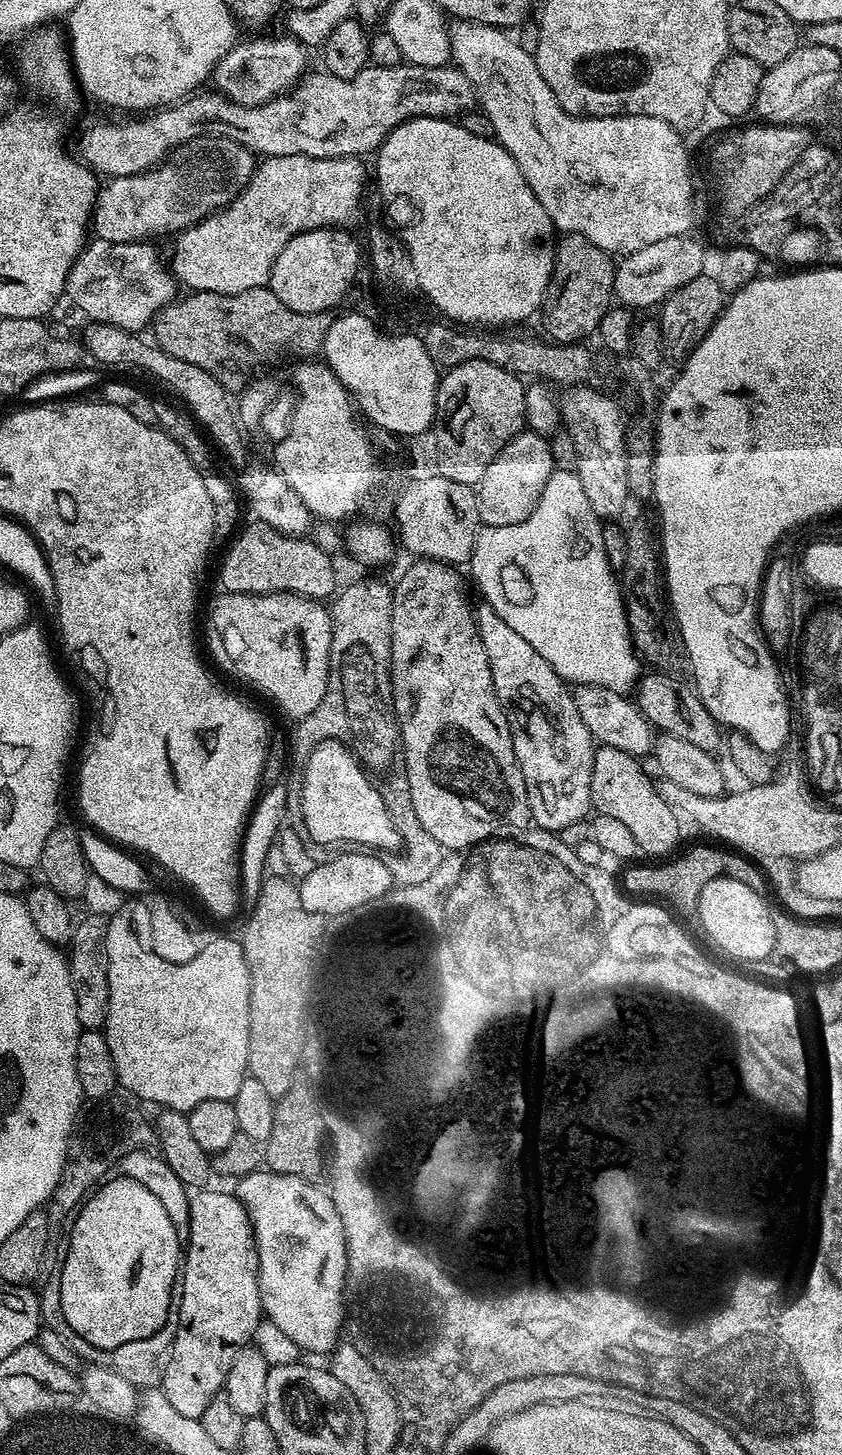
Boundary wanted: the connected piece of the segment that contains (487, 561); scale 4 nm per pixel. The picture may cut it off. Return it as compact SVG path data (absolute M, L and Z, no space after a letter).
M556 468L546 482L542 494L538 498L538 506L522 522L514 526L487 526L486 530L481 531L478 539L474 542L474 550L470 561L472 576L476 579L476 584L480 587L483 603L488 604L502 618L502 622L507 622L517 634L522 634L534 650L544 659L545 665L555 672L561 680L572 686L592 685L594 687L608 687L610 690L621 693L631 693L635 689L642 675L642 661L636 648L632 645L632 635L628 629L628 616L624 612L624 593L621 591L621 581L617 573L612 570L610 562L607 561L606 550L602 546L602 534L604 528L599 516L590 510L590 502L586 498L586 493L582 490L582 482L578 474L571 468Z

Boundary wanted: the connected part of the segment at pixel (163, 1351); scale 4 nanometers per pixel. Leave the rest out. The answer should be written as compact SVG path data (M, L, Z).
M64 1234L50 1236L47 1240L46 1248L43 1250L43 1261L40 1263L40 1277L36 1288L39 1298L40 1319L45 1327L48 1327L56 1334L60 1334L63 1340L70 1346L70 1350L78 1354L81 1361L88 1364L106 1367L110 1371L122 1376L128 1380L133 1386L142 1389L157 1389L163 1385L166 1371L170 1367L175 1357L176 1341L180 1337L180 1325L183 1319L184 1306L184 1289L187 1283L188 1258L184 1252L176 1259L178 1270L175 1274L175 1284L172 1287L171 1306L168 1310L167 1322L176 1324L176 1328L172 1328L172 1340L168 1340L168 1336L160 1336L156 1331L150 1338L139 1339L133 1342L126 1342L125 1345L116 1346L111 1349L98 1348L90 1346L88 1342L80 1335L74 1334L74 1330L70 1329L69 1323L66 1322L65 1315L62 1314L61 1308L61 1272L64 1269L66 1254L69 1253L69 1240Z

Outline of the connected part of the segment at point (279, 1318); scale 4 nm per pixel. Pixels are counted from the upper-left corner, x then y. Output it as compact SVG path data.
M257 1170L235 1181L234 1195L243 1204L252 1221L256 1237L258 1270L260 1271L260 1306L263 1315L292 1338L300 1350L331 1353L342 1336L341 1315L346 1304L348 1247L344 1227L331 1195L311 1179L287 1176L269 1170Z

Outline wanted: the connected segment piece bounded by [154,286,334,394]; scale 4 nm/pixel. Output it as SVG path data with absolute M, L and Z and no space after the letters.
M265 286L254 290L242 290L242 294L210 294L192 292L172 301L155 317L155 343L166 354L190 362L190 366L202 366L206 374L214 374L229 394L239 394L249 383L252 371L267 360L276 360L289 352L292 358L312 358L323 349L324 339L334 319L332 312L295 312L278 302L278 294Z

